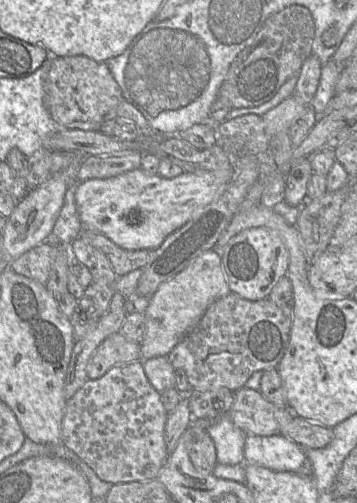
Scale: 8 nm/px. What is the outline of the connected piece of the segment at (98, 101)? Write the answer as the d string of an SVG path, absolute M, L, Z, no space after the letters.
M82 55L49 57L49 71L44 82L44 102L51 119L58 127L100 131L104 122L117 116L117 107L122 99L122 91L106 63Z

